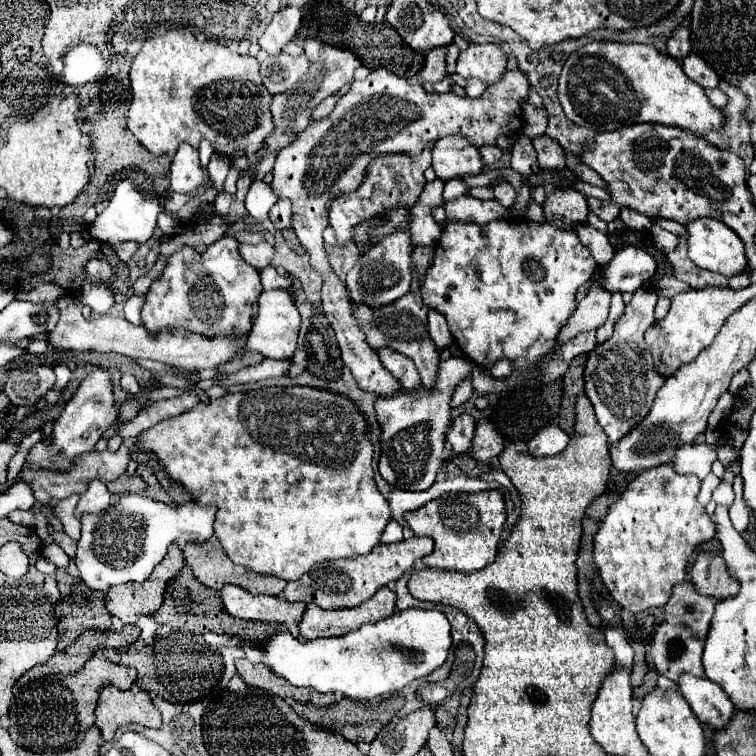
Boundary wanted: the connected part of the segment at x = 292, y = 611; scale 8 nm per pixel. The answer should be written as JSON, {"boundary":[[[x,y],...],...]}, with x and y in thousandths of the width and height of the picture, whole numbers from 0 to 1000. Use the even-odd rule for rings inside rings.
{"boundary":[[[298,774],[292,779],[295,798],[300,808],[313,819],[327,821],[351,821],[380,827],[382,835],[396,843],[396,821],[403,808],[403,798],[380,798],[369,790],[356,787],[335,787],[313,774]]]}

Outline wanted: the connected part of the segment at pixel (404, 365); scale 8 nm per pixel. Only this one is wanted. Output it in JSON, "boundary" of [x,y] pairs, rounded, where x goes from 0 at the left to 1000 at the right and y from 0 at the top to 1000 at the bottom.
{"boundary":[[[504,459],[504,464],[499,464],[504,480],[522,496],[530,501],[530,509],[536,512],[536,517],[552,515],[557,501],[554,493],[546,483],[544,475],[536,475],[536,470],[525,470],[525,464],[520,464],[517,459]]]}

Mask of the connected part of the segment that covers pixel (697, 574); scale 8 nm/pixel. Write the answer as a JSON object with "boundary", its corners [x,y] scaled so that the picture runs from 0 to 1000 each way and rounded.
{"boundary":[[[927,731],[917,753],[911,755],[911,766],[917,776],[927,782],[927,787],[946,790],[948,795],[964,792],[978,782],[978,771],[959,755],[954,731]]]}

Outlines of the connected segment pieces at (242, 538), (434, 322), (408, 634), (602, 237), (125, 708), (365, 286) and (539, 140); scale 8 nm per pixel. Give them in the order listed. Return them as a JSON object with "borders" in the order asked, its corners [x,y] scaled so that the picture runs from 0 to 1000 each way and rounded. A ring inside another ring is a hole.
{"borders":[[[[348,512],[340,517],[329,520],[300,520],[292,528],[282,528],[276,536],[266,533],[255,544],[247,544],[242,549],[218,554],[208,560],[202,567],[194,567],[181,578],[181,589],[205,599],[221,626],[239,639],[261,665],[282,665],[290,671],[287,676],[287,689],[284,689],[284,708],[292,716],[298,731],[303,739],[313,747],[321,747],[332,755],[348,758],[348,761],[364,761],[377,769],[396,766],[401,758],[406,758],[417,745],[435,742],[435,739],[451,739],[451,737],[470,737],[470,734],[485,734],[504,713],[507,697],[517,687],[517,673],[509,657],[501,652],[496,636],[493,636],[493,620],[491,620],[491,604],[493,604],[493,591],[485,578],[485,557],[475,546],[467,530],[459,525],[427,517],[427,515],[414,515],[414,512]]],[[[567,411],[565,419],[567,419],[567,427],[565,427],[565,430],[567,430],[567,446],[573,448],[575,459],[578,459],[581,464],[591,462],[591,459],[599,454],[599,446],[597,446],[597,440],[594,440],[594,435],[591,435],[589,419],[586,419],[583,414],[578,414],[578,411]]],[[[536,806],[499,824],[478,827],[475,832],[435,845],[396,848],[382,835],[369,835],[345,856],[313,848],[327,861],[335,858],[345,866],[345,874],[393,909],[411,909],[422,917],[451,917],[467,927],[496,925],[515,919],[549,898],[565,896],[583,882],[597,856],[597,827],[583,808]]],[[[766,298],[766,300],[761,300],[761,308],[766,311],[769,321],[782,332],[782,337],[787,340],[787,345],[790,345],[795,353],[803,351],[806,343],[811,343],[813,329],[806,324],[800,308],[784,303],[782,298]]],[[[136,911],[126,946],[126,959],[134,964],[139,980],[149,980],[152,967],[173,956],[192,962],[213,962],[213,943],[205,938],[197,917],[192,914],[176,917],[160,911]]],[[[522,306],[504,319],[507,329],[488,329],[472,351],[459,361],[456,380],[462,385],[462,396],[467,401],[483,401],[488,406],[507,406],[507,401],[520,401],[536,388],[541,388],[544,377],[544,321],[541,306]]],[[[724,179],[708,181],[705,194],[710,200],[710,216],[716,224],[731,224],[731,226],[747,224],[747,200],[734,184],[726,184]]]]}

